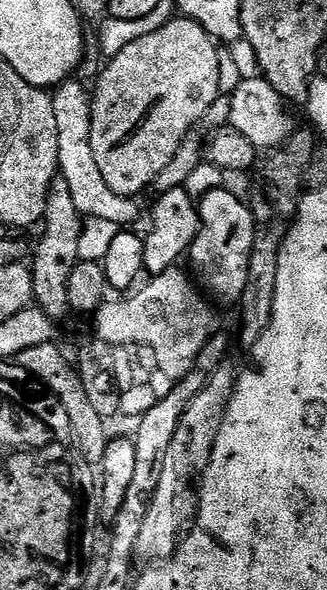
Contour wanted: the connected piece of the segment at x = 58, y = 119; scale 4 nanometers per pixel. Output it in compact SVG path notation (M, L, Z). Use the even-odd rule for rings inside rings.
M68 78L54 88L52 106L55 127L58 128L59 163L58 172L67 181L71 199L83 217L93 216L108 219L120 227L129 227L139 217L139 207L134 198L126 198L107 187L105 172L97 158L91 135L91 111L93 110L90 90L76 78Z

